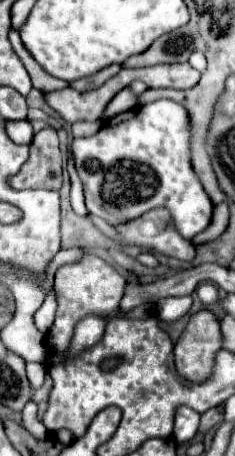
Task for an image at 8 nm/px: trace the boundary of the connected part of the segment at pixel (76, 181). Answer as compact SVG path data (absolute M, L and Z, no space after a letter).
M68 154L68 172L70 172L70 180L72 180L72 190L70 190L70 202L72 202L72 208L76 214L80 216L86 216L88 210L84 206L84 194L82 194L82 182L76 174L76 168L72 164L72 154Z

